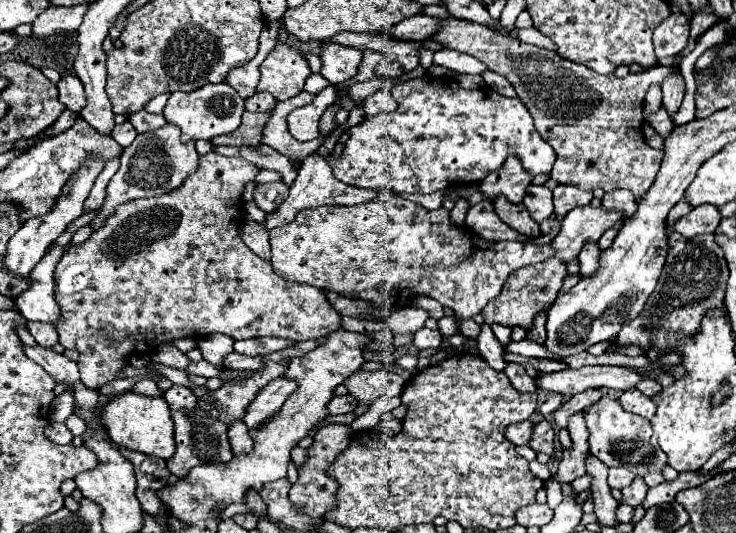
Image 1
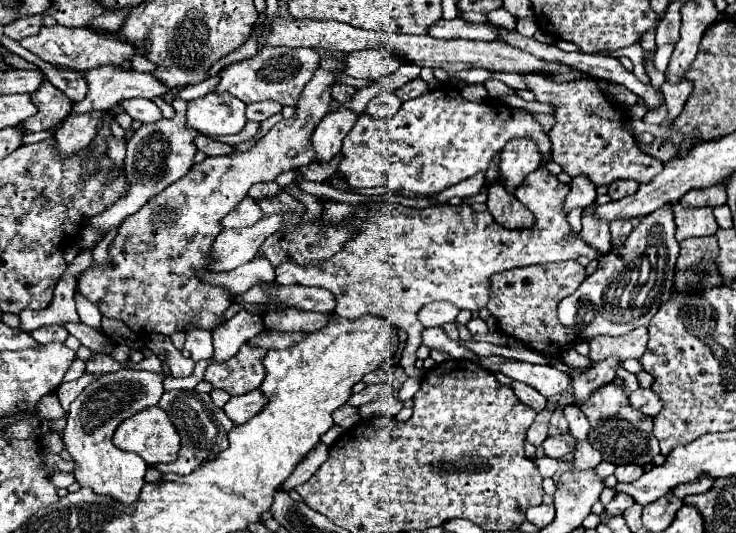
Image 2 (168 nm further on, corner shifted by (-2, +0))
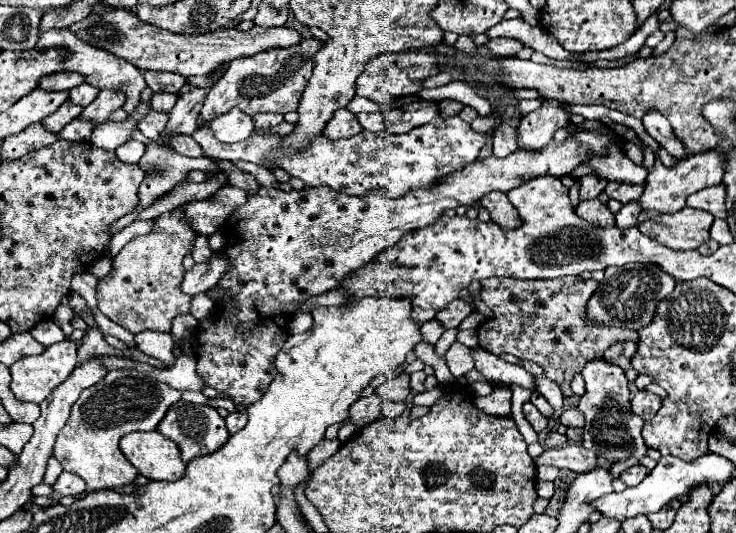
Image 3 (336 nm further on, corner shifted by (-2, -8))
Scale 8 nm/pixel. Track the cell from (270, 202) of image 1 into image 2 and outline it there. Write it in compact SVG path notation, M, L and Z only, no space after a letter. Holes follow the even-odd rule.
M260 182L260 184L254 184L250 190L248 190L248 196L258 200L258 198L268 198L268 196L276 196L282 188L276 184L276 182Z

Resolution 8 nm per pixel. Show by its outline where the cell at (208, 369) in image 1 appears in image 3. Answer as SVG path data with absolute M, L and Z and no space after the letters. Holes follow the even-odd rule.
M140 332L136 334L136 344L138 350L160 360L164 366L174 366L176 356L174 356L174 344L172 336L168 332Z

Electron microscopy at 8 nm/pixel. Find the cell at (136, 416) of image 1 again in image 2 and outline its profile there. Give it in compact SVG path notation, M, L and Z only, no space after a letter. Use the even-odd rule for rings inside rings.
M154 406L154 408L146 408L134 414L132 418L124 420L114 434L114 444L120 450L136 452L138 456L146 460L148 466L154 466L154 464L170 464L176 460L178 450L180 450L180 436L176 434L176 428L172 426L168 414L162 408Z

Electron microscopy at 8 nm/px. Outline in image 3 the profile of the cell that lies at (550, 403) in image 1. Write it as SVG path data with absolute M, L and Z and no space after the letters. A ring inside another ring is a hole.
M592 360L584 366L582 376L586 380L586 394L580 398L580 404L578 404L578 410L586 418L582 446L586 446L588 450L594 450L598 458L604 458L606 462L618 462L630 456L638 460L646 458L648 446L642 438L644 420L640 420L630 410L630 402L628 402L630 390L628 390L628 380L624 376L624 370L604 360Z

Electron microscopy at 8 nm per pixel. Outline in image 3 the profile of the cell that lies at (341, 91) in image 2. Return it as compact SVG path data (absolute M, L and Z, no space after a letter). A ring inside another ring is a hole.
M354 96L346 108L348 108L352 114L358 114L358 112L370 112L370 110L378 110L378 104L374 104L372 100L366 100L366 98Z

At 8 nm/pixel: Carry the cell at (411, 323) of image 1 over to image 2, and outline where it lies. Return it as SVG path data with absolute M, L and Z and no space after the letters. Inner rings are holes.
M432 302L432 304L426 304L418 318L420 322L430 328L430 326L442 326L446 322L456 322L456 316L458 316L460 308L456 308L454 304L448 304L448 302Z

